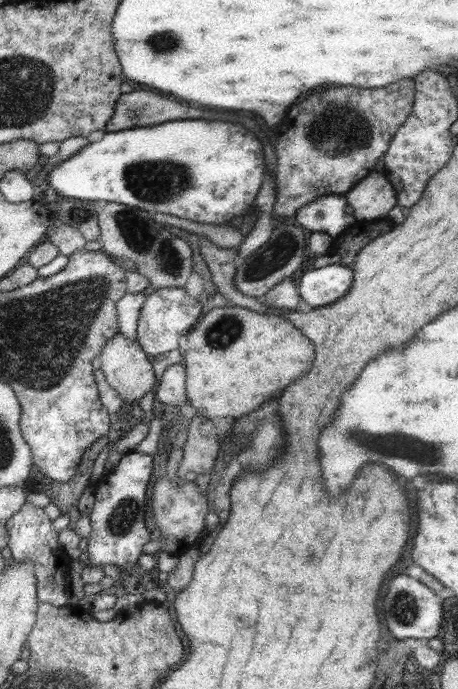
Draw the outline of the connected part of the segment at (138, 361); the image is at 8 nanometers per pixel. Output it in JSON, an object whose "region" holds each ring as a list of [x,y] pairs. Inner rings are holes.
{"region":[[[116,334],[100,353],[101,371],[125,404],[139,400],[156,384],[152,364],[137,340]]]}

